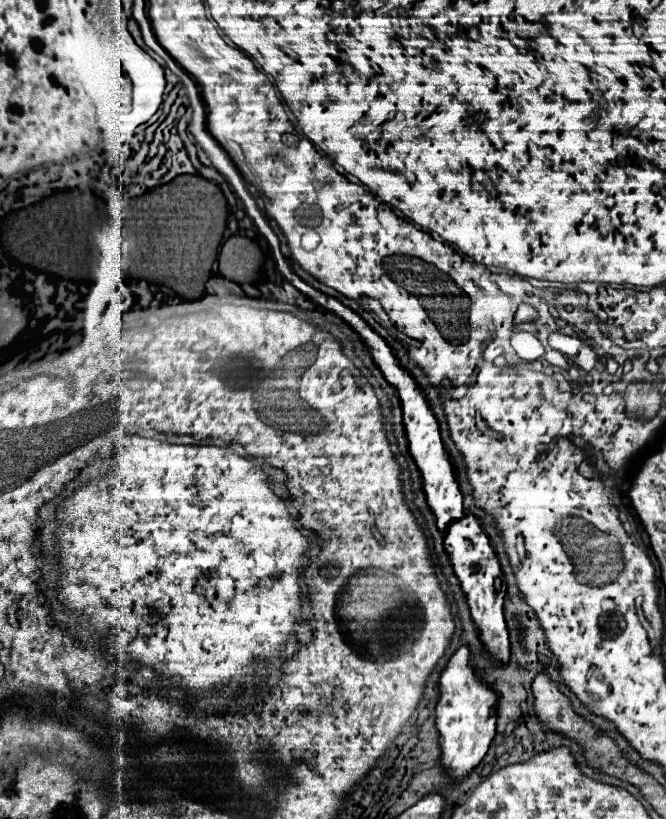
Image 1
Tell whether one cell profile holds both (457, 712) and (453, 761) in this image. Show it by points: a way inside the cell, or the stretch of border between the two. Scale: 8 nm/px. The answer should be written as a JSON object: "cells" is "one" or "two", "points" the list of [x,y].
{"cells":"one","points":[[469,713],[462,755]]}

